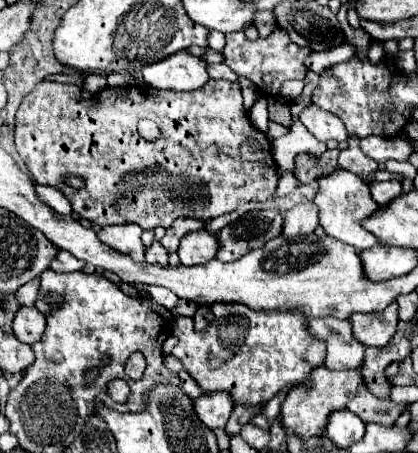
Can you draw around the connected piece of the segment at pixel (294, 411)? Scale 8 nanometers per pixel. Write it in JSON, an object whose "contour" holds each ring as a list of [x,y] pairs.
{"contour":[[[319,366],[311,372],[311,376],[303,382],[291,388],[287,394],[283,406],[281,406],[281,422],[287,430],[297,432],[297,436],[321,436],[321,430],[327,424],[327,416],[331,410],[345,408],[347,400],[355,396],[359,386],[363,384],[363,376],[359,370],[329,370],[325,366]]]}

